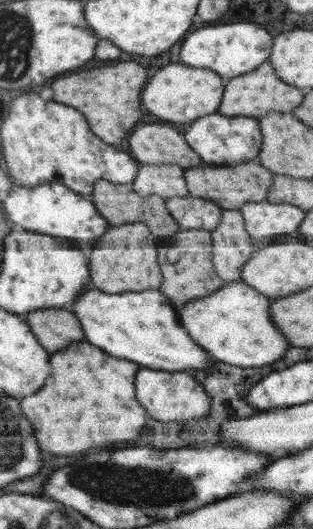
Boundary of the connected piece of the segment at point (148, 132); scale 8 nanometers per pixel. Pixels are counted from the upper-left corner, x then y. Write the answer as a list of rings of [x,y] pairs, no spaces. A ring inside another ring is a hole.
[[[141,123],[128,139],[133,157],[141,164],[174,164],[184,168],[196,168],[204,165],[203,160],[190,148],[185,136],[168,123]]]

